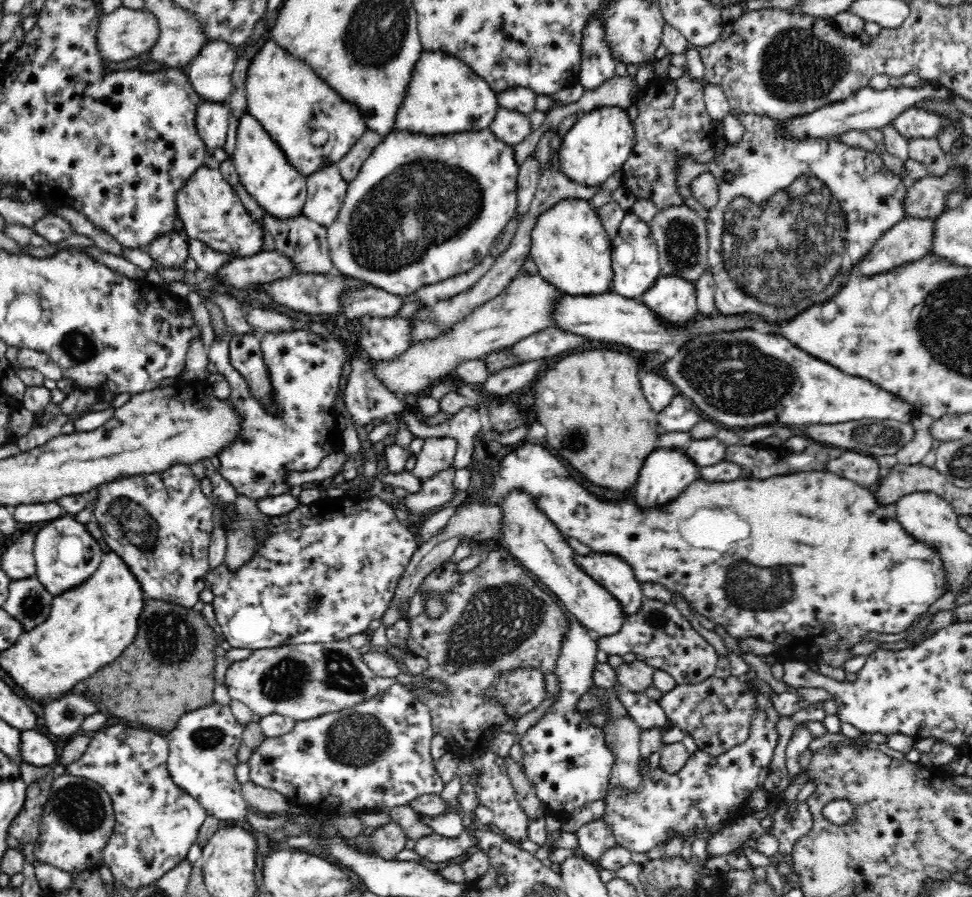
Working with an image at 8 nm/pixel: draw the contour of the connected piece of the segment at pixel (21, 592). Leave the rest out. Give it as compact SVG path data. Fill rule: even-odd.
M34 576L12 581L8 599L2 608L19 620L28 632L48 618L54 598Z

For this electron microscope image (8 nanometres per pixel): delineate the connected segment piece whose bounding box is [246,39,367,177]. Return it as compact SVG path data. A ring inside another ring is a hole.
M269 39L252 58L246 82L247 113L272 134L286 159L304 177L336 164L367 131L364 116L340 98L314 70ZM314 130L326 130L328 142L320 148L310 144Z

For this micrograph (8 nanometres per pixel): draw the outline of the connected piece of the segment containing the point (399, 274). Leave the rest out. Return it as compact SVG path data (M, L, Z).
M490 128L452 133L452 136L422 136L422 134L396 129L383 138L359 169L358 176L348 184L346 198L337 218L327 228L329 256L332 259L334 272L356 278L368 285L400 296L412 294L422 286L454 278L458 274L468 272L476 264L480 264L484 256L490 255L490 246L494 244L498 234L504 230L504 226L512 220L518 208L519 166L516 163L514 147L498 139Z

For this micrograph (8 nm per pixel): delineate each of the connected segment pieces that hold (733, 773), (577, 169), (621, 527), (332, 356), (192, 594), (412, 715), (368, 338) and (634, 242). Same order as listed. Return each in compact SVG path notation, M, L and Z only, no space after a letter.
M748 672L743 677L756 697L755 715L752 717L748 738L743 743L732 746L730 750L724 751L724 754L720 754L720 756L708 755L708 753L697 749L689 756L686 764L677 773L671 775L660 767L651 768L648 765L648 759L640 758L639 769L643 776L642 786L637 791L622 790L620 786L613 786L613 789L609 790L608 796L605 796L603 800L606 804L603 819L615 837L616 844L624 846L632 852L646 853L654 846L676 838L678 834L682 838L690 838L690 836L706 838L704 836L706 832L708 832L708 836L713 836L731 824L737 816L742 818L749 814L747 805L750 802L750 796L756 788L763 788L764 780L768 778L774 748L778 746L778 738L780 738L776 729L776 722L780 718L779 712L774 708L771 697L761 694L760 690L752 685L752 680L756 680L756 677L755 672Z
M612 106L582 112L579 114L578 121L563 135L559 149L561 172L577 184L586 187L598 187L604 184L616 171L623 168L623 164L628 160L634 147L634 125L626 109Z
M518 444L516 448L504 456L500 462L500 469L497 474L492 475L485 483L478 497L489 500L490 504L501 506L501 500L506 493L512 489L528 491L534 499L538 509L552 520L552 523L561 531L564 537L572 537L588 547L594 553L614 555L626 561L636 575L636 579L642 583L657 583L663 585L671 593L680 593L688 601L688 605L700 614L714 622L719 623L736 640L755 637L766 642L774 642L775 656L783 661L795 660L800 655L803 664L808 666L812 660L822 659L826 665L841 668L841 665L854 658L851 655L851 648L859 642L865 642L864 635L868 631L894 634L907 630L910 624L927 612L939 598L944 596L946 589L946 569L940 559L940 555L934 549L924 545L924 542L916 541L908 535L898 522L894 504L882 504L870 488L860 486L860 483L842 478L828 470L812 470L812 472L801 472L798 474L787 474L782 478L765 478L764 480L736 479L728 482L708 482L702 477L697 477L691 482L675 499L665 505L657 507L642 507L636 504L636 498L624 498L618 502L604 500L588 492L576 474L568 472L568 466L564 466L564 458L560 454L552 454L548 446L538 444Z
M306 329L281 330L268 334L262 349L264 363L268 367L268 375L270 375L270 381L274 387L274 401L278 403L276 414L272 414L252 396L247 380L230 362L228 342L235 337L235 333L228 331L224 336L212 342L207 349L209 359L216 365L217 372L223 374L229 382L231 394L228 401L238 407L238 415L242 419L240 436L236 440L232 440L232 444L228 448L224 448L222 452L216 454L220 460L218 472L234 486L237 494L256 501L260 498L288 493L290 488L288 488L288 483L284 481L288 472L304 474L318 468L323 458L329 454L342 452L342 430L338 427L338 413L334 406L335 397L345 379L343 375L344 364L350 360L350 352L348 352L348 346L344 342L331 337L327 339L320 337L320 335L306 331Z
M174 464L164 472L134 474L96 486L97 501L94 520L100 524L105 550L116 552L136 575L146 598L176 603L192 608L200 601L200 594L207 586L209 572L208 552L214 530L213 505L200 489L200 479L188 464Z
M400 682L382 694L356 703L352 708L298 721L291 731L268 738L248 758L250 781L277 790L290 799L292 806L307 808L309 815L320 814L324 819L342 814L371 813L410 805L418 796L440 795L444 780L434 767L431 740L435 735L428 707Z
M365 318L360 330L361 345L371 359L391 361L410 346L413 322L406 318Z
M628 211L618 228L616 237L612 241L612 278L611 291L624 298L640 300L642 294L658 280L661 275L661 264L659 263L659 252L655 243L649 223L640 220L639 216Z

